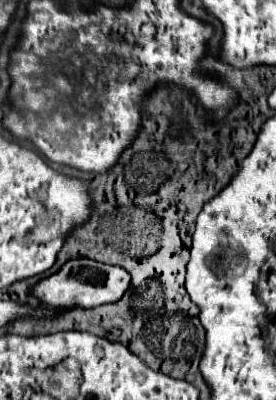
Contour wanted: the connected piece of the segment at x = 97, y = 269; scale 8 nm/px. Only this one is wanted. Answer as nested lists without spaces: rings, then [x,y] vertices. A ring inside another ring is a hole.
[[[72,258],[56,274],[38,280],[28,296],[56,308],[96,308],[100,304],[118,302],[130,286],[130,274],[120,266],[102,264],[90,258]]]

